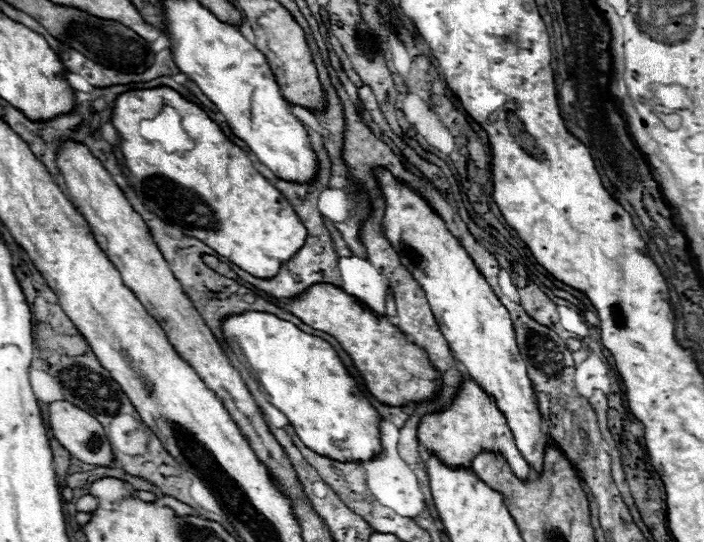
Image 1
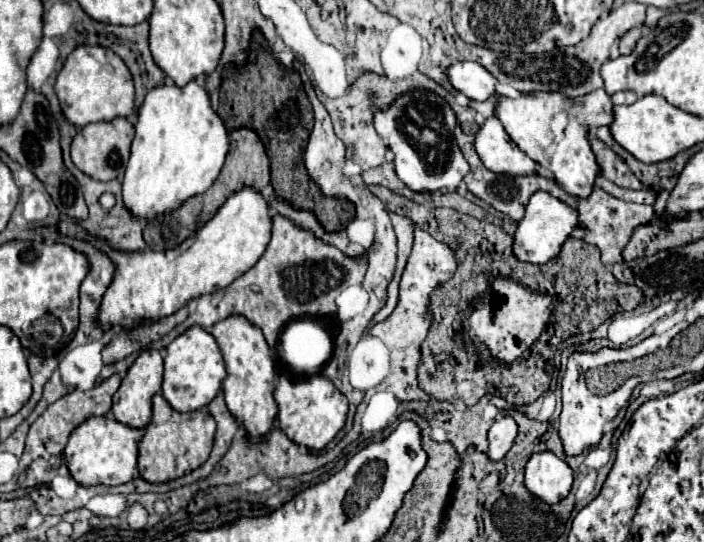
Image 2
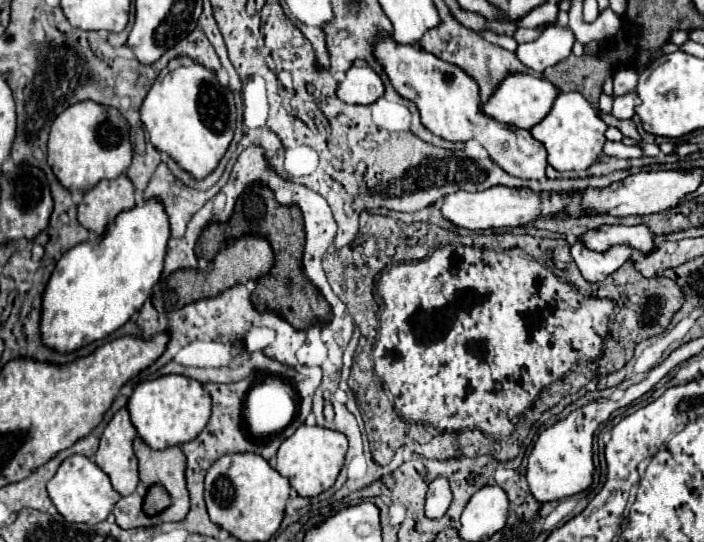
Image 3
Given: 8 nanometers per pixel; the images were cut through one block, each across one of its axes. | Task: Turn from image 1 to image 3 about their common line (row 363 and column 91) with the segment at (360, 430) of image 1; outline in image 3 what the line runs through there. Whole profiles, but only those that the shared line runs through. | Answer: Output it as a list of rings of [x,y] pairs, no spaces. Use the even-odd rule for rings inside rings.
[[[150,198],[150,200],[144,200],[142,206],[134,206],[130,210],[120,212],[94,246],[86,246],[82,242],[70,248],[56,262],[56,268],[48,280],[48,286],[42,298],[40,330],[42,330],[44,344],[58,352],[72,352],[76,348],[82,348],[84,344],[106,338],[108,334],[118,330],[122,324],[126,324],[130,316],[142,308],[152,286],[158,282],[162,274],[168,238],[170,238],[170,222],[168,222],[166,208],[162,200]]]

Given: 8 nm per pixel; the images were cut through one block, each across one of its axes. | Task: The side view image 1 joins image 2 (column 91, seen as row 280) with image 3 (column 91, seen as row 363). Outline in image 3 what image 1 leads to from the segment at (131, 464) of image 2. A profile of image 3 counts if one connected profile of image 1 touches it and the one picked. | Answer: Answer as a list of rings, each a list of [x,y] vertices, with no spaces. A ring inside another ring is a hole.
[[[74,454],[60,464],[58,472],[48,482],[48,494],[58,512],[64,518],[68,518],[68,522],[86,522],[86,524],[106,520],[114,504],[120,500],[120,494],[112,488],[108,474],[102,468],[98,468],[96,462],[92,462],[82,454]]]

